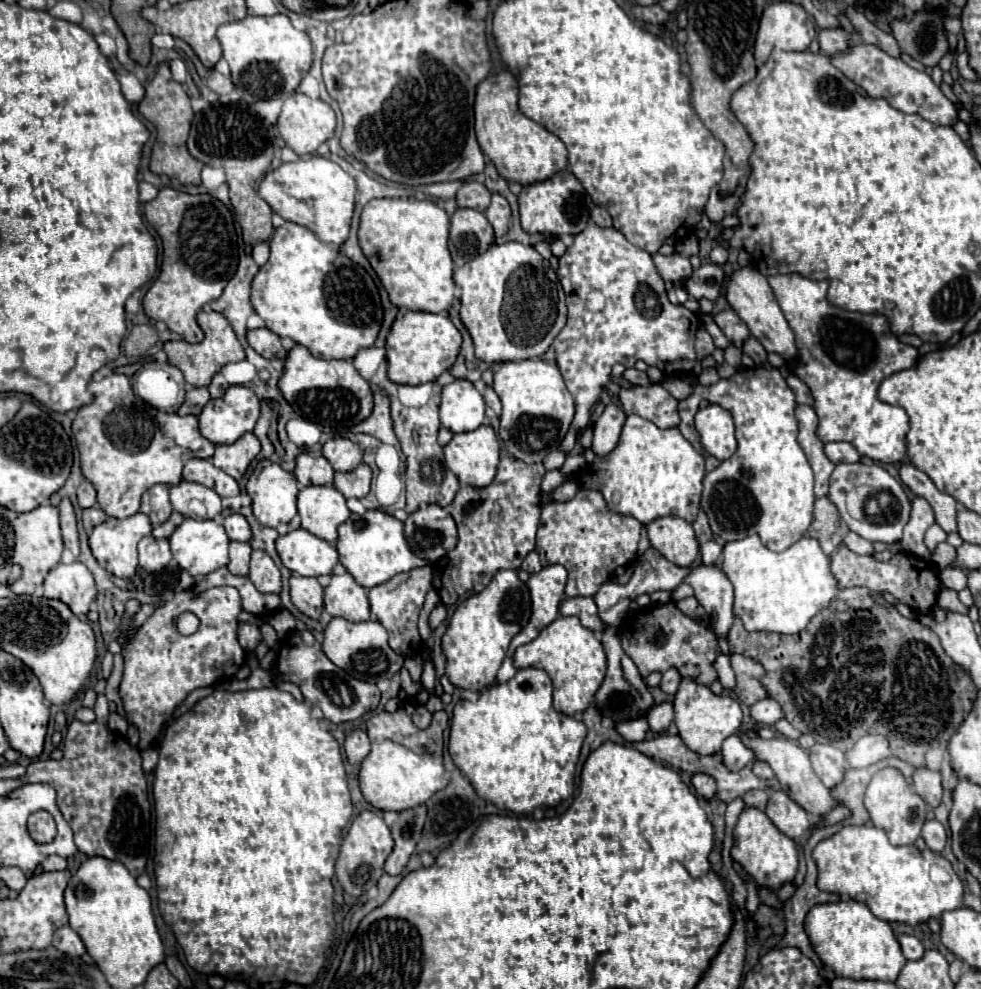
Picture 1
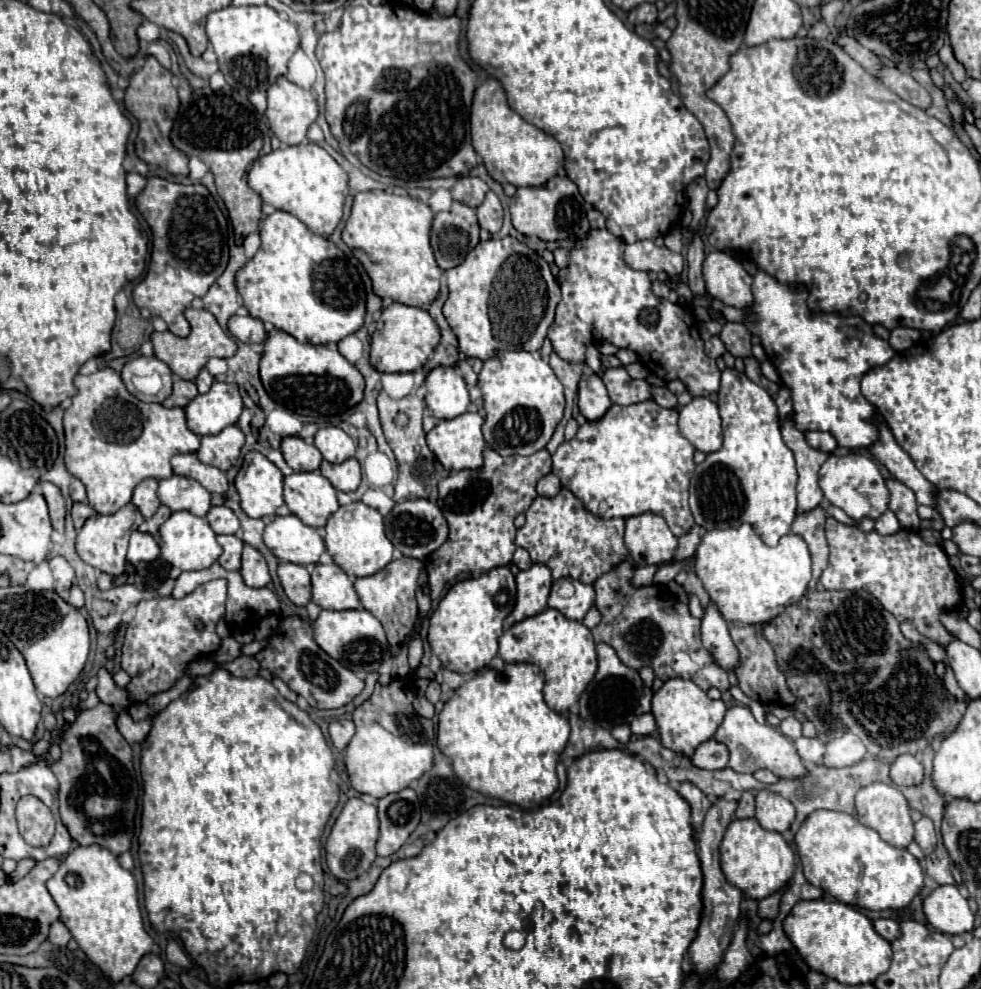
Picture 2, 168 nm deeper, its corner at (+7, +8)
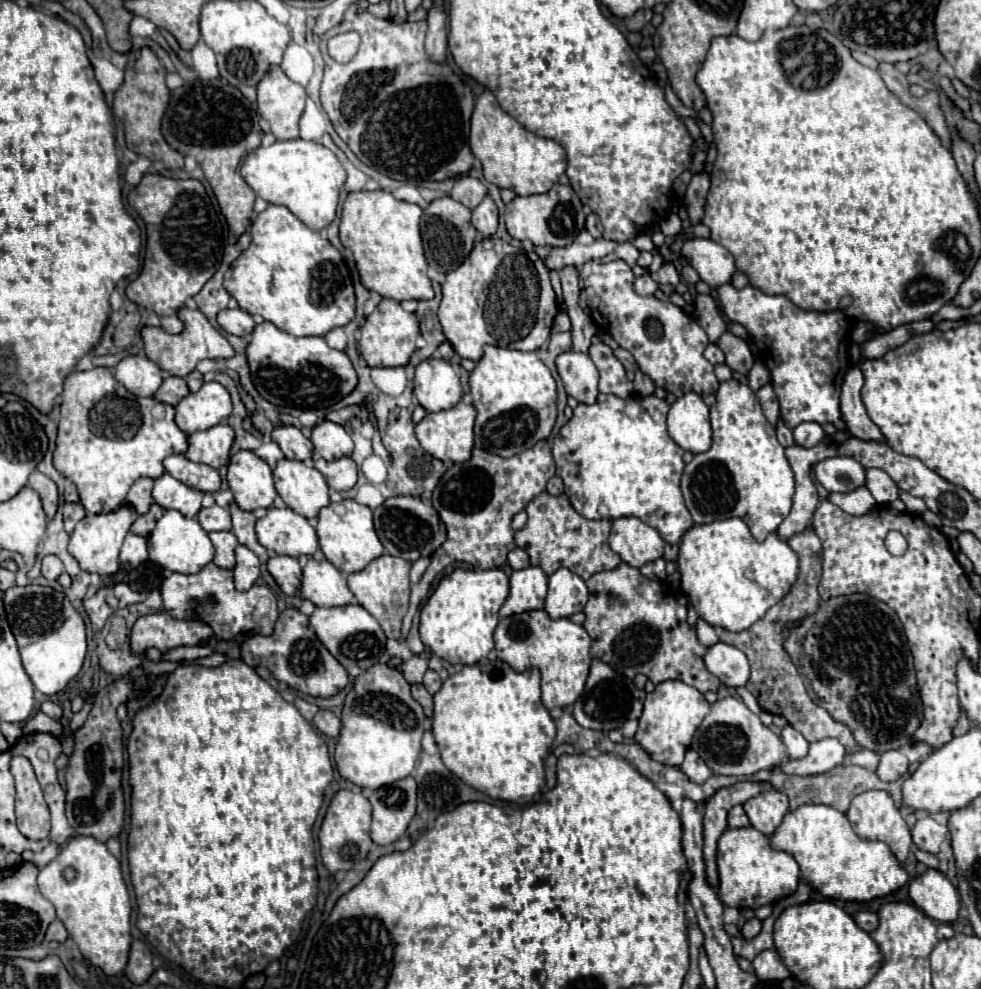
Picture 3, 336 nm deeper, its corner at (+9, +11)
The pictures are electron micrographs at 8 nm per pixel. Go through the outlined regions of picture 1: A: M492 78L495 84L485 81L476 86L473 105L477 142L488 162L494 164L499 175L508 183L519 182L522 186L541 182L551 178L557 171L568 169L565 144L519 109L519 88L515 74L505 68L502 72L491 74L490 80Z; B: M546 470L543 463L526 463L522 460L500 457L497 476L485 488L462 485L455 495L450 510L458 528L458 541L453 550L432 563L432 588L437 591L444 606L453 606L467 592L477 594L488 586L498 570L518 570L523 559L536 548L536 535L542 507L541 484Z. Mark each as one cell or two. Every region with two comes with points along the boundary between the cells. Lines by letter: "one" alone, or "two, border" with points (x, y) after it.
A: one
B: one

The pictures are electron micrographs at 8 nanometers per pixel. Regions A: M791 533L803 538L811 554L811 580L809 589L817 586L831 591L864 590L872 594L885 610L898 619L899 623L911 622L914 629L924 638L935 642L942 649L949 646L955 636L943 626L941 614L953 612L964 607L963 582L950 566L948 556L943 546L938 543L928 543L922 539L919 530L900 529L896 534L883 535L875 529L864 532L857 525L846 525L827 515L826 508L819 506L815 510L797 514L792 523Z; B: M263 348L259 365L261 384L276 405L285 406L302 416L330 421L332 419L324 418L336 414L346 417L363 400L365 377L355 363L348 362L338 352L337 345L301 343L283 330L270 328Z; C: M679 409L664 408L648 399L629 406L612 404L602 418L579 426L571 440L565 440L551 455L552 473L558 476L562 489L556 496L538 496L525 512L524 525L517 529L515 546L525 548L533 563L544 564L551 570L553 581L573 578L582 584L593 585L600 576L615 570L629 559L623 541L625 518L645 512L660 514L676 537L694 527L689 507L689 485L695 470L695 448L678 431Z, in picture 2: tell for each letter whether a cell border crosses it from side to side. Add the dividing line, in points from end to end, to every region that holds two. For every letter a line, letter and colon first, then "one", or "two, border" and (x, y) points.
A: two, border (827, 515), (824, 534), (828, 544), (828, 561), (821, 572), (819, 585)
B: one
C: two, border (562, 487), (567, 488), (594, 515), (605, 518), (624, 518)

